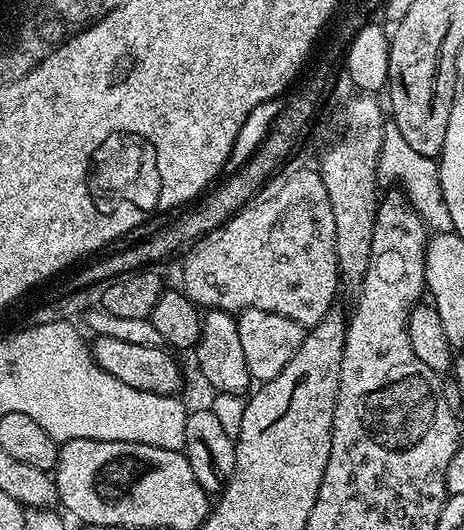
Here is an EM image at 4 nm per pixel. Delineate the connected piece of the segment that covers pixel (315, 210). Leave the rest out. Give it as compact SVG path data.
M266 185L257 192L253 200L248 201L239 212L227 223L220 225L205 237L193 242L191 248L184 254L185 266L181 269L180 288L194 305L202 310L222 309L225 313L240 314L242 309L262 309L283 315L303 327L312 327L327 315L329 309L334 308L339 286L337 271L337 252L335 251L335 215L331 211L331 199L327 199L327 187L321 189L269 189Z

